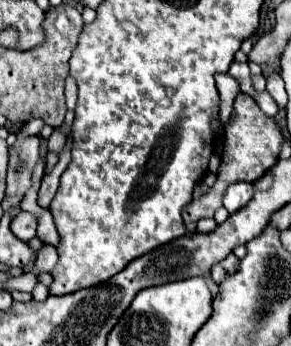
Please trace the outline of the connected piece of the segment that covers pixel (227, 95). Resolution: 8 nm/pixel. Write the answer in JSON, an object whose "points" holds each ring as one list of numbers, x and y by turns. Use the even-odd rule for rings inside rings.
{"points":[[221,73,221,75,215,75,215,81,217,81,217,89,219,89,219,97,221,97,221,113,219,113,219,121,221,121,221,139,225,139,225,127,229,123,229,117,231,117,231,111,233,111,233,101,235,97,241,93,241,87,239,87,239,81,235,77,231,77,229,73]]}

